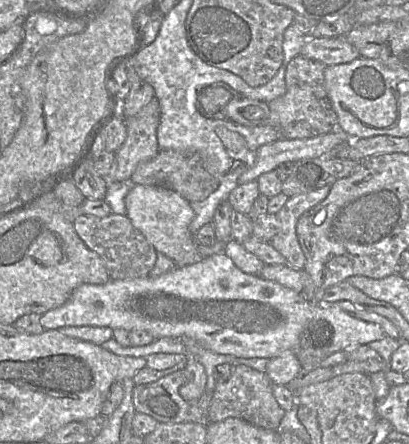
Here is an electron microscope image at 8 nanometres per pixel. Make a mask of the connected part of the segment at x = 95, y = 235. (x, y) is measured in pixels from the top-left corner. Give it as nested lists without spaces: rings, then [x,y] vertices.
[[[111,213],[106,217],[96,217],[82,214],[73,225],[87,248],[103,260],[110,279],[129,280],[149,276],[156,263],[157,251],[126,215]]]

